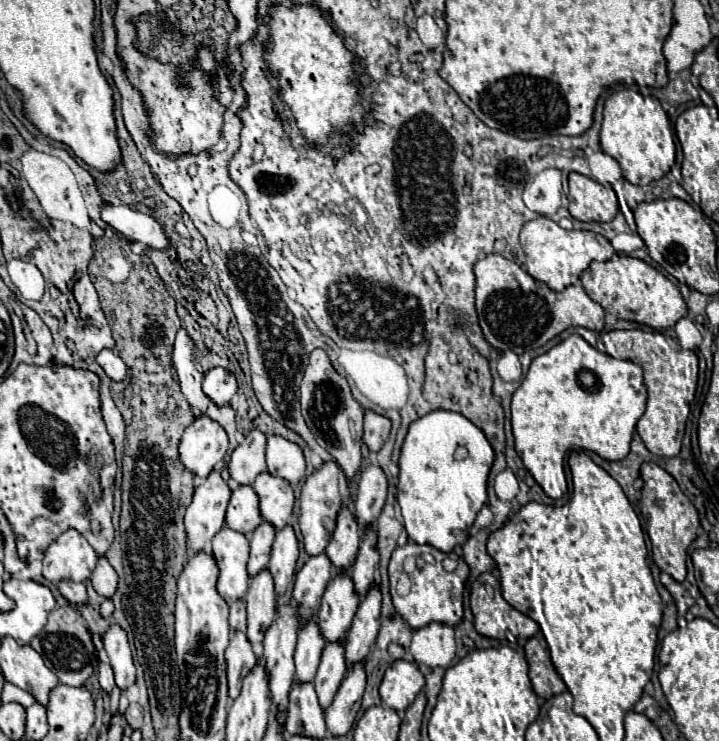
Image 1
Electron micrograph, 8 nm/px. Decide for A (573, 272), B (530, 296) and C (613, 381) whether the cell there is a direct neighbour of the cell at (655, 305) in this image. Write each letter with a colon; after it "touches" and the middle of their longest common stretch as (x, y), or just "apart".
A: touches (596, 260)
B: touches (595, 301)
C: apart

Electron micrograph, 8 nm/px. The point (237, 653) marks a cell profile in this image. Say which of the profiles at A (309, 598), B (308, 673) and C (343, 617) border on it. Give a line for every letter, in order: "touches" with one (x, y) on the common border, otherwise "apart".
A: apart
B: apart
C: apart

